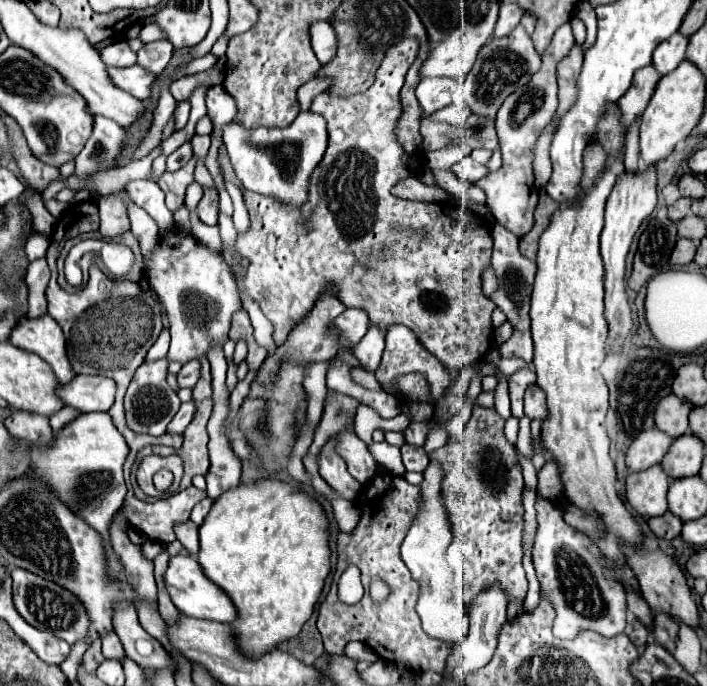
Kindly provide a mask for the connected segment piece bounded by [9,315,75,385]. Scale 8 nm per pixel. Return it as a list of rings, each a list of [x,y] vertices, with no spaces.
[[[43,315],[39,319],[21,319],[15,325],[9,341],[15,347],[35,353],[47,361],[61,385],[73,379],[75,371],[69,367],[69,359],[65,355],[65,335],[53,317]]]

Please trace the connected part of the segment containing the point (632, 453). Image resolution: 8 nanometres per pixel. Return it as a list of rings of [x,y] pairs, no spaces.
[[[655,427],[649,431],[643,431],[629,447],[625,465],[629,471],[643,471],[649,469],[657,463],[661,463],[663,455],[671,447],[671,437],[665,435],[663,431],[657,431]]]

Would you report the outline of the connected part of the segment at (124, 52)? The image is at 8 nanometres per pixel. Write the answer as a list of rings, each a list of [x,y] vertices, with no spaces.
[[[117,41],[101,51],[101,59],[107,67],[131,67],[137,63],[137,53],[129,49],[127,41]]]

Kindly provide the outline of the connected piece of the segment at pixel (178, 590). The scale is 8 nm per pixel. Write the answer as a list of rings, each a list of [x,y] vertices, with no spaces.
[[[179,553],[169,561],[169,567],[167,567],[167,573],[165,573],[165,587],[169,591],[173,605],[183,615],[219,621],[219,623],[233,623],[237,619],[237,609],[235,609],[233,601],[229,599],[229,595],[219,585],[209,581],[207,575],[203,575],[203,567],[189,553]]]

